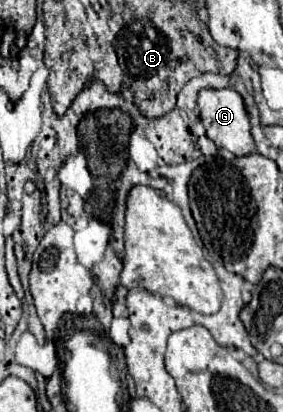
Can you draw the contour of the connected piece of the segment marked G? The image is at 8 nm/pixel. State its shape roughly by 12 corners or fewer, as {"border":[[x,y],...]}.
{"border":[[203,89],[199,119],[217,147],[255,151],[235,89]]}

